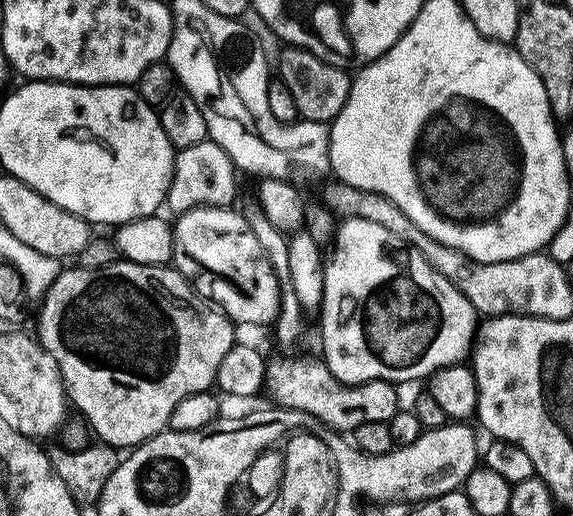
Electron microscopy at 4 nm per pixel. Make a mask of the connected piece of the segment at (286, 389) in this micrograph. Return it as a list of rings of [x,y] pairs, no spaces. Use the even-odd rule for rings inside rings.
[[[321,359],[306,360],[304,362],[292,362],[290,360],[270,360],[266,365],[265,387],[270,388],[274,395],[273,403],[283,408],[292,408],[295,412],[306,412],[315,421],[327,424],[327,429],[343,434],[353,433],[356,426],[362,426],[364,422],[389,422],[395,414],[400,411],[398,404],[398,392],[389,380],[373,380],[367,384],[356,384],[353,386],[343,385],[335,379],[328,370],[328,366]]]

